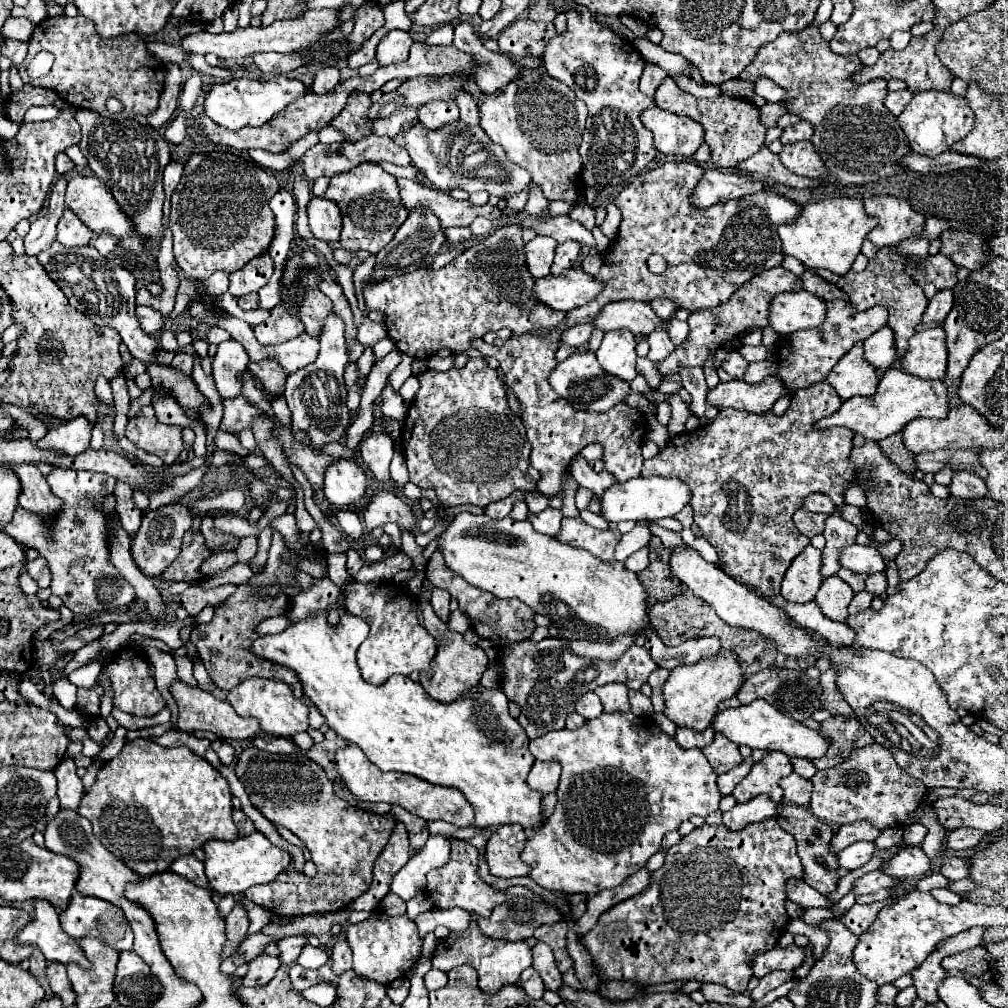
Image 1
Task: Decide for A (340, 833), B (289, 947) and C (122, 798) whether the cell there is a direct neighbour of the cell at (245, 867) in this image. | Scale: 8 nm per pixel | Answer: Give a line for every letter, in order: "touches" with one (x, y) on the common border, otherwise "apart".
A: touches (267, 882)
B: apart
C: touches (220, 839)

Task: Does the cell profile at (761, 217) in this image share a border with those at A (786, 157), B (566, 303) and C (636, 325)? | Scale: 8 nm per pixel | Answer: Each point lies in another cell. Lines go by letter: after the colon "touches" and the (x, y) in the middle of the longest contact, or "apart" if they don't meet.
A: apart
B: touches (593, 298)
C: touches (616, 300)

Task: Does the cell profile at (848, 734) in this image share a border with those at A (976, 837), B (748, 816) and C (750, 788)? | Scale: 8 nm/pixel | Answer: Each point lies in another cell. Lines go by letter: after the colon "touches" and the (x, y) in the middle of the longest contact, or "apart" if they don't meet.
A: apart
B: apart
C: apart

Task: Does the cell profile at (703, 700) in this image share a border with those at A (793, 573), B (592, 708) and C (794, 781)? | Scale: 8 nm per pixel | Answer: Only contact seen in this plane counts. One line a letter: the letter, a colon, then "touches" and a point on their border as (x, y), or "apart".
A: apart
B: apart
C: apart

